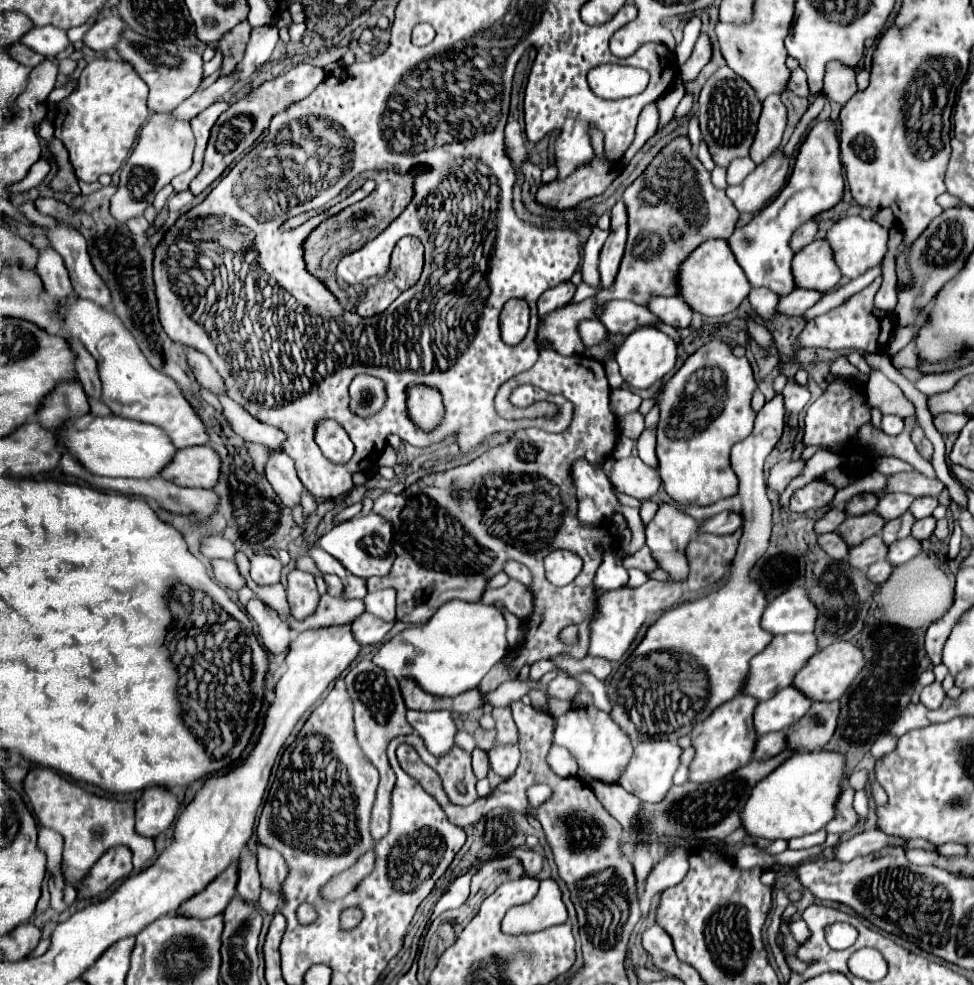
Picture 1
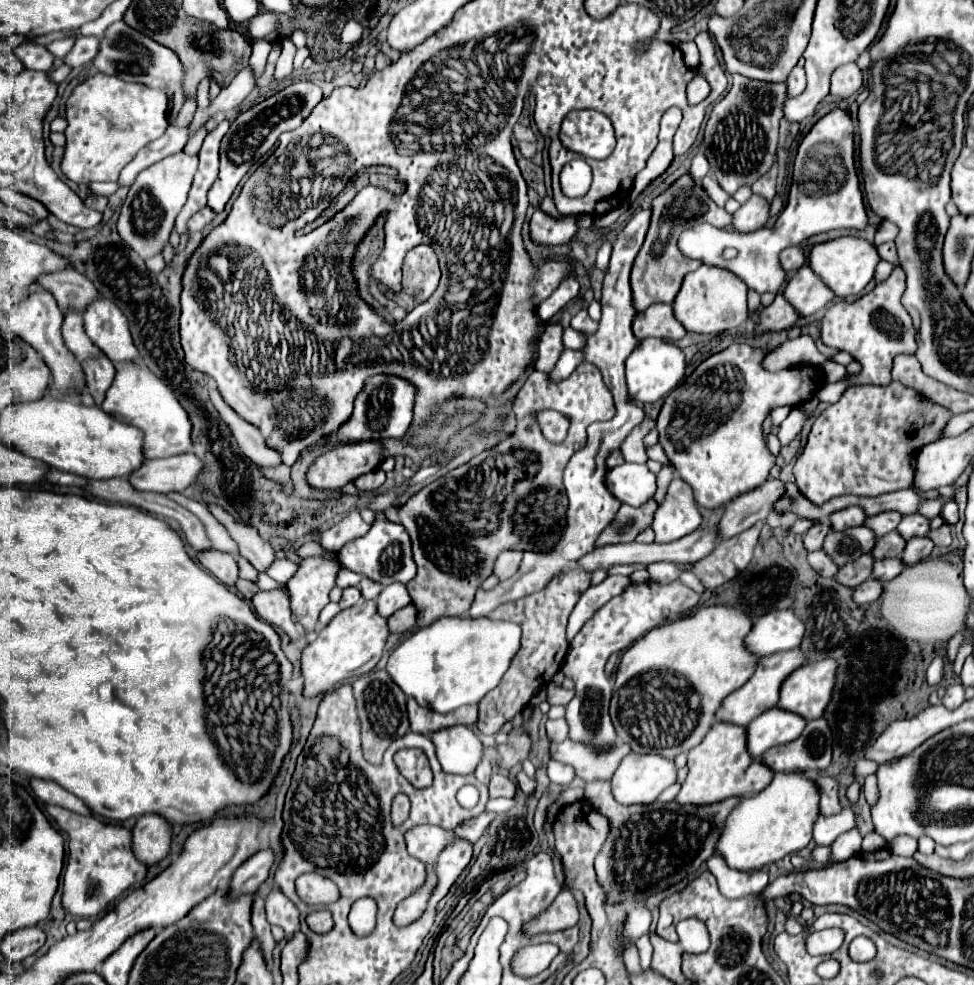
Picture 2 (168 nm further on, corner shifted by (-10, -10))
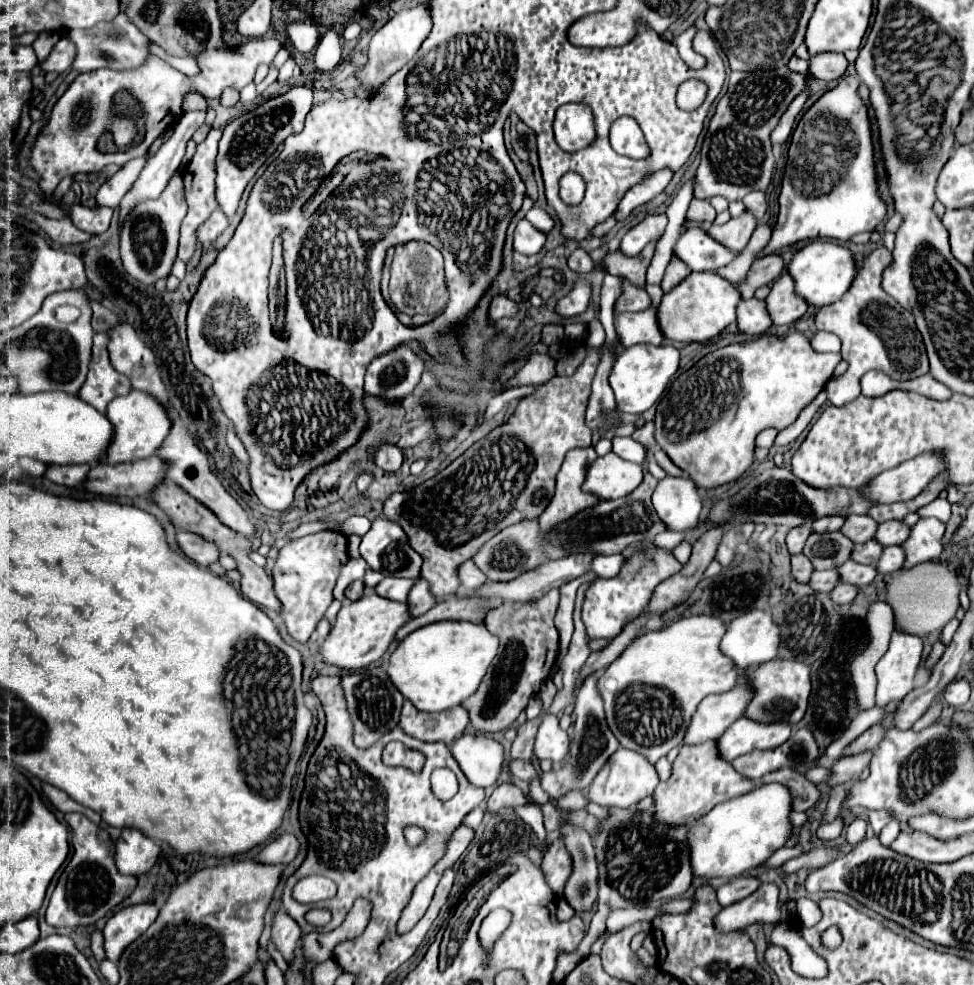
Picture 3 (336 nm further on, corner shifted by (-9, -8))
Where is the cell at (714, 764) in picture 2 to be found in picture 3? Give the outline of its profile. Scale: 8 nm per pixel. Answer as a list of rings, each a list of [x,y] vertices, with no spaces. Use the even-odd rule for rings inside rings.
[[[709,740],[695,746],[683,746],[677,760],[673,762],[673,774],[667,782],[659,782],[657,790],[653,792],[655,800],[655,814],[663,822],[669,822],[673,826],[685,822],[693,824],[701,816],[705,816],[709,810],[713,810],[717,804],[747,794],[755,788],[755,782],[739,776],[731,762],[723,760],[719,754],[717,740]]]

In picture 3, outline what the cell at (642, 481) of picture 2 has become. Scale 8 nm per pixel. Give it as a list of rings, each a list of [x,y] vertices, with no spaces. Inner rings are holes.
[[[611,452],[603,458],[597,458],[589,466],[585,490],[597,494],[603,500],[615,500],[629,496],[641,482],[643,482],[643,468]]]

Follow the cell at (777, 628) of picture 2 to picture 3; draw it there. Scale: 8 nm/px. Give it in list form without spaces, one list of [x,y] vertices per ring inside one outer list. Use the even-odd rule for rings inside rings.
[[[751,610],[729,622],[729,630],[721,640],[723,654],[733,658],[739,668],[755,668],[775,660],[779,646],[781,628],[765,610]]]

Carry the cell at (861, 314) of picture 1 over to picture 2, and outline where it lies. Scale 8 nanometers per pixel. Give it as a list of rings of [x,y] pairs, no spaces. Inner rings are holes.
[[[894,268],[892,274],[880,282],[872,292],[864,294],[862,298],[854,300],[854,302],[846,302],[846,300],[836,300],[824,314],[822,318],[822,342],[826,346],[832,346],[836,350],[844,350],[848,352],[856,362],[862,364],[862,372],[854,374],[854,386],[864,386],[864,384],[880,384],[886,386],[892,378],[890,378],[890,370],[892,370],[892,362],[894,356],[898,354],[916,354],[916,330],[912,326],[912,318],[906,312],[906,308],[900,304],[900,296],[904,294],[904,272],[902,268]]]

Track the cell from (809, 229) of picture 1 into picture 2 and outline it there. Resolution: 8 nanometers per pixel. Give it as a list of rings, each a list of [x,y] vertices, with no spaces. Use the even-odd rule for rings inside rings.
[[[792,246],[792,248],[786,248],[780,252],[780,264],[784,268],[784,272],[788,274],[794,274],[800,266],[806,264],[806,256],[804,256],[804,250],[800,246]]]

